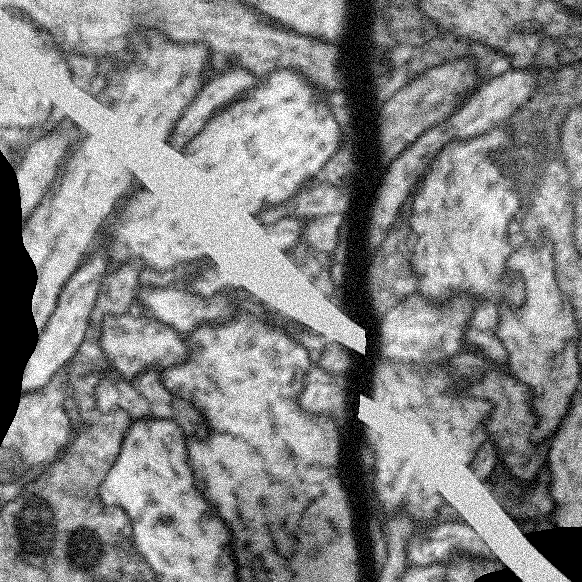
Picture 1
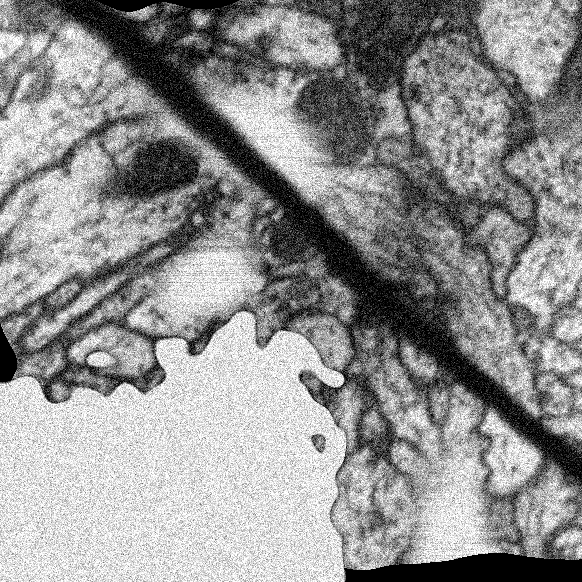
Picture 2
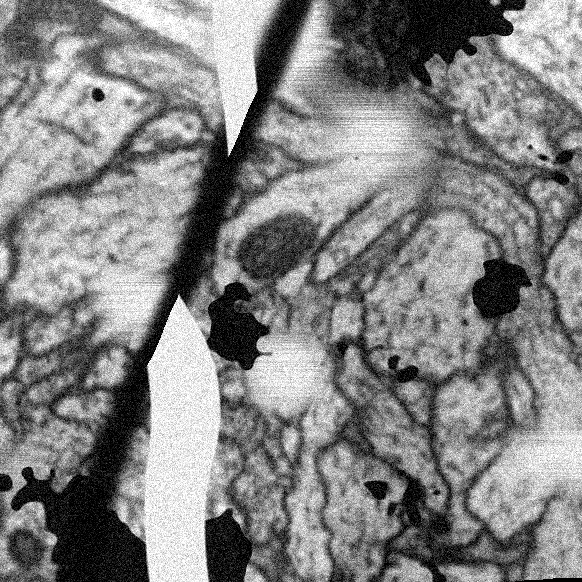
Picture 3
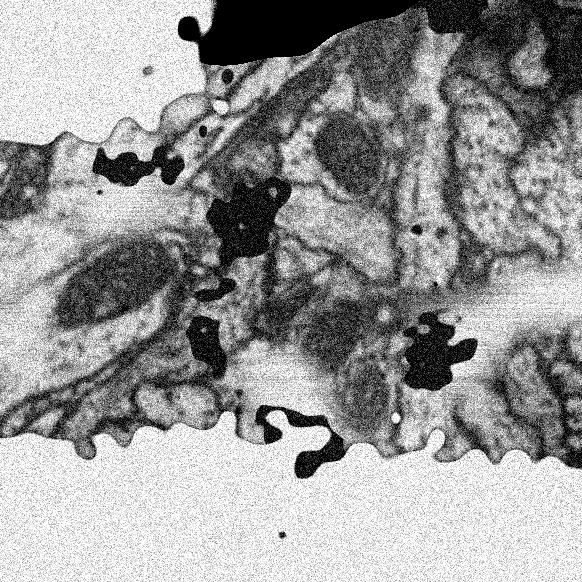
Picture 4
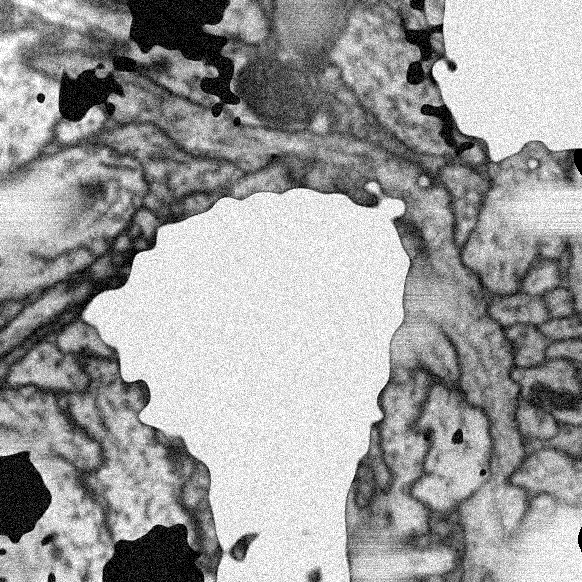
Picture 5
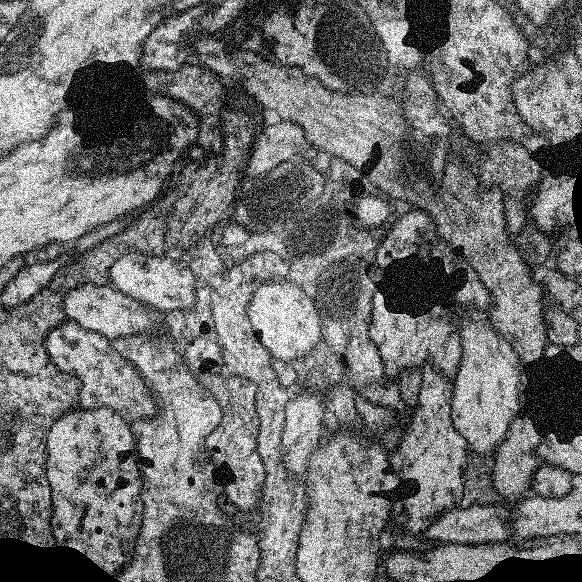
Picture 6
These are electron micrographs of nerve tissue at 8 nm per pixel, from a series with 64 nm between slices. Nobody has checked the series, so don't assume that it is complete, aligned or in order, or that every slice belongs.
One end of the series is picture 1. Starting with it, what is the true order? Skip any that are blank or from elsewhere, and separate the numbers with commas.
1, 3, 5, 2, 6, 4

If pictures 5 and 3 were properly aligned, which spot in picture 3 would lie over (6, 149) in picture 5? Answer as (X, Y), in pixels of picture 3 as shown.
(80, 147)

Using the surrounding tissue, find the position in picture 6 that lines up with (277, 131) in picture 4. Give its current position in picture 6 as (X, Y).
(280, 17)

